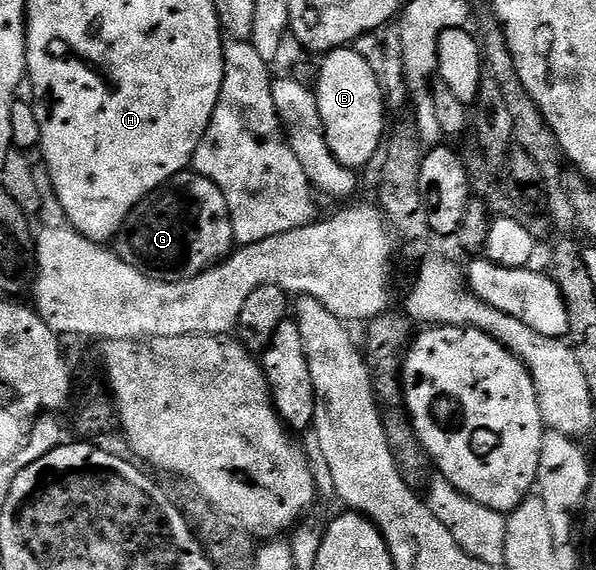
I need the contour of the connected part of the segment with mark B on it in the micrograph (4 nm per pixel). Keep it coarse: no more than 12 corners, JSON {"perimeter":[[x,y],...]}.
{"perimeter":[[353,48],[324,55],[327,144],[360,171],[387,134],[387,99]]}

